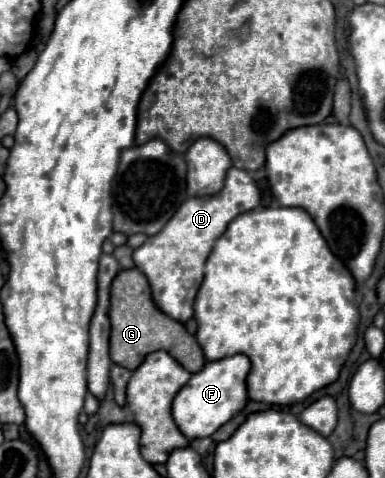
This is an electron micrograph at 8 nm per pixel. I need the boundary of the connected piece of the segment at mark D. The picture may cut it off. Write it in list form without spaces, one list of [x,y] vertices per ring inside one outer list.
[[[229,168],[225,186],[215,196],[203,198],[187,198],[175,216],[163,226],[163,230],[155,236],[149,236],[135,252],[135,266],[149,278],[153,284],[153,300],[155,304],[171,318],[179,322],[187,322],[193,318],[193,302],[197,298],[199,286],[203,282],[203,264],[211,254],[217,238],[227,230],[227,224],[259,206],[261,194],[255,180],[249,172],[239,168]]]

